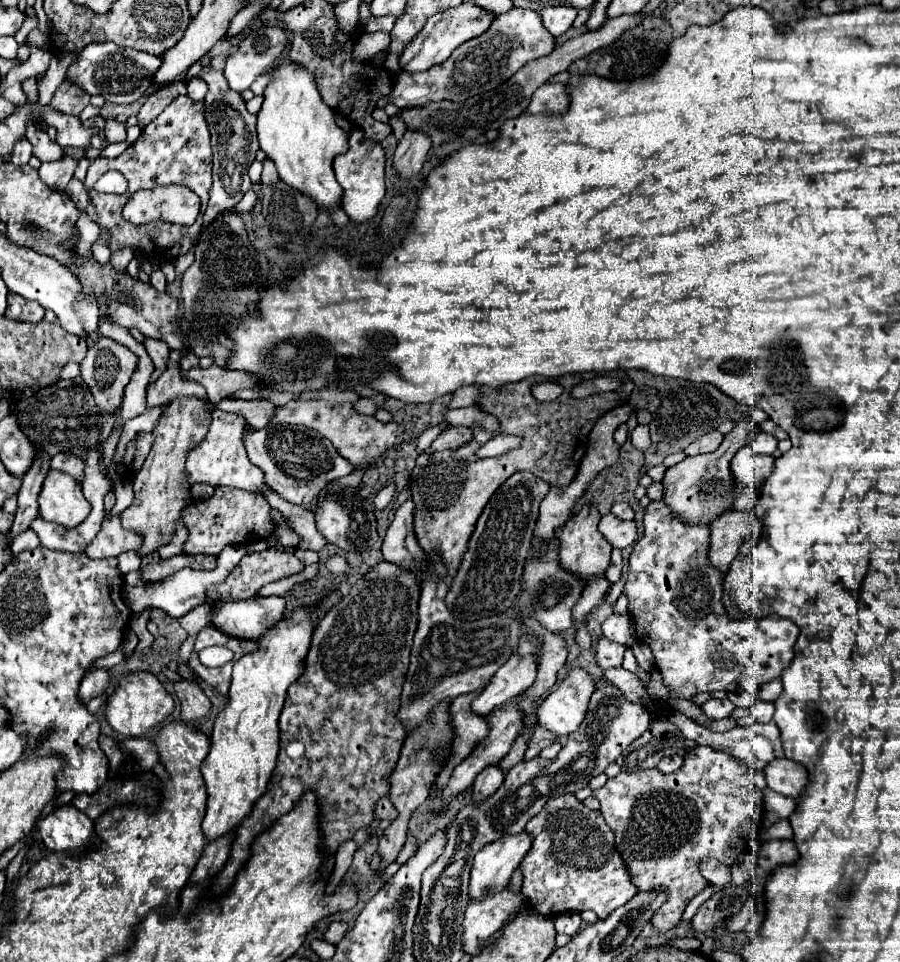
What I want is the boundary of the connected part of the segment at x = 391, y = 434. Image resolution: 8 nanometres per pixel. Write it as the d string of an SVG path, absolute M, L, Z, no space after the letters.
M291 400L289 404L277 408L271 422L275 422L275 424L303 424L311 430L317 430L328 438L337 448L337 452L341 452L343 458L347 458L353 466L359 466L361 462L373 464L377 458L381 458L385 454L387 448L391 448L397 442L397 438L403 432L401 424L395 424L395 422L381 424L373 416L357 414L349 402L331 404L331 402L323 402L323 400L311 400L311 402Z

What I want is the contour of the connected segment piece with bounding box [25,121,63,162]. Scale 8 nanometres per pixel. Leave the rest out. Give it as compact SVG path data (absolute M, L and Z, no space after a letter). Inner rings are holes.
M31 121L25 128L25 138L33 146L33 156L37 156L41 162L55 162L55 160L63 158L63 148L57 142L53 142L45 132L35 130Z

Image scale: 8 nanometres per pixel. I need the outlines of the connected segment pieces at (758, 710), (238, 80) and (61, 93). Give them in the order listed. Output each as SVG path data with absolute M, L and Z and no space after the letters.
M757 698L755 704L751 706L751 714L757 722L769 722L773 718L773 712L775 712L773 702L763 702L761 698Z
M261 26L255 28L239 48L227 56L225 62L225 78L231 90L243 92L251 86L251 82L271 70L281 54L289 50L287 34L279 26Z
M63 82L51 100L51 108L55 108L57 112L63 114L75 114L79 116L81 110L89 104L89 94L85 94L83 90L77 90L75 86L69 86L69 82Z

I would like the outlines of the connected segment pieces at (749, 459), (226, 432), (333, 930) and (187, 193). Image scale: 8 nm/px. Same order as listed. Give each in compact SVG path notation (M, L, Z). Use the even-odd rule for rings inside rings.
M743 446L731 460L733 480L739 488L759 488L773 470L773 456L763 456L753 452L749 446Z
M223 410L211 412L211 424L209 424L207 436L187 456L189 488L195 484L211 484L211 486L231 486L241 490L253 490L255 494L261 494L261 490L267 490L261 470L249 462L249 456L243 444L243 428L245 428L245 418L241 414L229 414Z
M331 922L327 932L325 932L325 940L331 942L331 944L337 944L347 932L347 924L345 922Z
M161 186L137 190L123 208L123 218L133 224L165 220L193 224L199 214L199 198L187 186Z

